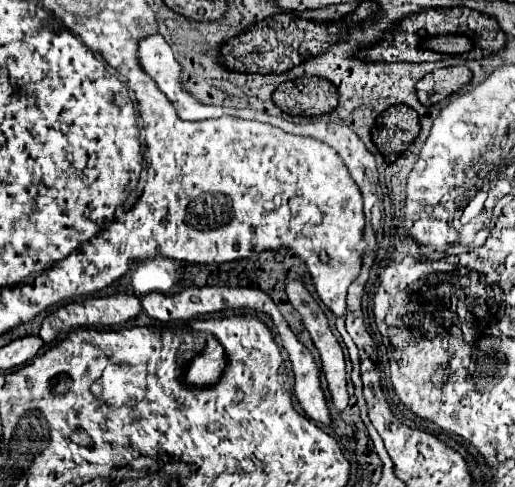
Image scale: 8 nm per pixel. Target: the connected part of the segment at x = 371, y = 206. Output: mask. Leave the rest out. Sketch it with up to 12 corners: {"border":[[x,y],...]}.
{"border":[[290,123],[286,131],[334,147],[364,193],[366,241],[384,235],[374,153],[346,125]]}

